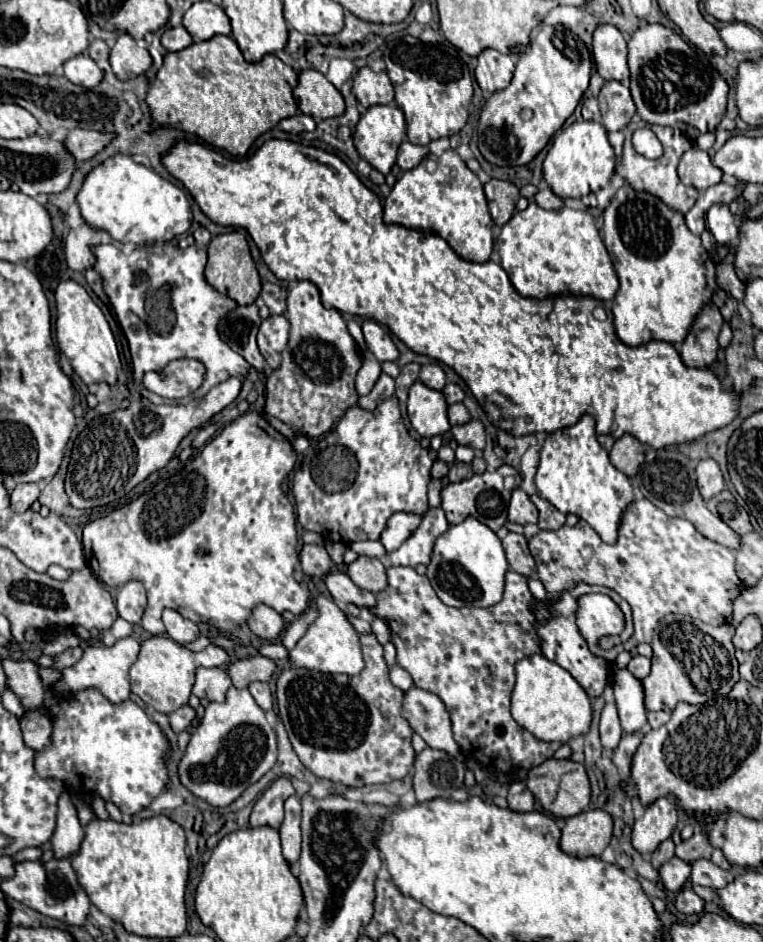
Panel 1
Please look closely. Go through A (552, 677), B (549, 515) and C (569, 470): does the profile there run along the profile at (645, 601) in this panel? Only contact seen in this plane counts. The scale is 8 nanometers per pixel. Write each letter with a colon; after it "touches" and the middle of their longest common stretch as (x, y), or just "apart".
A: apart
B: touches (553, 530)
C: touches (618, 530)

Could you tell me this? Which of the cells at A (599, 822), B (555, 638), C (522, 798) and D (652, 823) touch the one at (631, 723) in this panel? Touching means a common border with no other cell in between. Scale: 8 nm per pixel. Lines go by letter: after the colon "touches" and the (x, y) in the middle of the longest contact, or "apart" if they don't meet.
A: apart
B: touches (610, 672)
C: apart
D: apart

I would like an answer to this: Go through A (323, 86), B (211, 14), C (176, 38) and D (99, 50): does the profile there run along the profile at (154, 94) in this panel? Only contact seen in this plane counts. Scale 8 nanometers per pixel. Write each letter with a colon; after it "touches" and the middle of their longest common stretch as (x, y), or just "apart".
A: touches (294, 96)
B: touches (212, 36)
C: touches (181, 49)
D: apart

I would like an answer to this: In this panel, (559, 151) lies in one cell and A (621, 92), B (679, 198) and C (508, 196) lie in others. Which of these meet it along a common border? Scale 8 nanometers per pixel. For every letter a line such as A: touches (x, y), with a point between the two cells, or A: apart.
A: touches (603, 127)
B: touches (614, 166)
C: apart

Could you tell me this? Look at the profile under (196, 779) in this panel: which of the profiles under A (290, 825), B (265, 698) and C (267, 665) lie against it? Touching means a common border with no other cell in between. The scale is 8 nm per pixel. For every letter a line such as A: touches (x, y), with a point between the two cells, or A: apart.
A: apart
B: touches (256, 702)
C: touches (239, 688)

